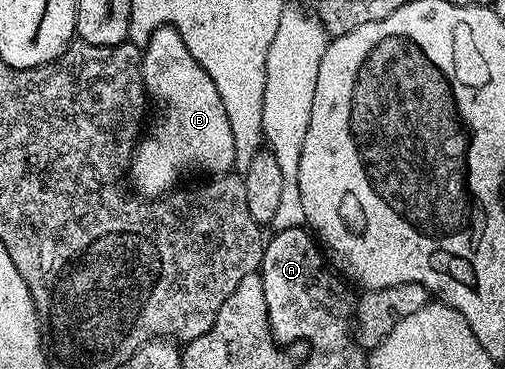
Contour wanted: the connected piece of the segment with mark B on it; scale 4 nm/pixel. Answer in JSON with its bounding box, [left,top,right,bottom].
[130,25,236,199]

